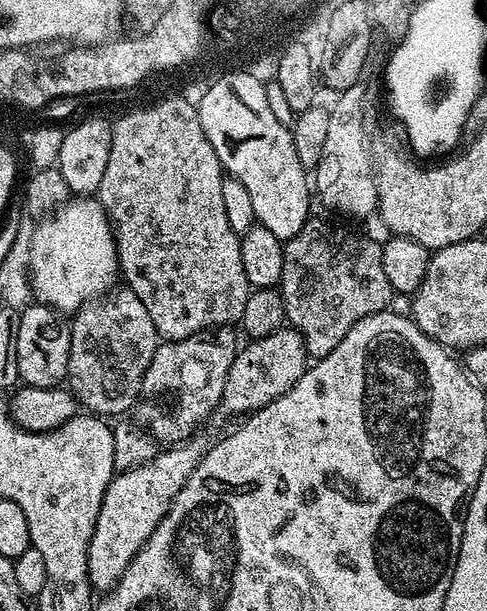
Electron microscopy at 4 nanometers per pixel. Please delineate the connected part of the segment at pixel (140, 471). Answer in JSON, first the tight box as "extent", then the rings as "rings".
{"extent":[87,438,205,594],"rings":[[[192,438],[182,444],[164,447],[156,451],[149,462],[118,473],[105,490],[101,510],[93,530],[93,538],[87,551],[87,569],[91,587],[96,593],[107,594],[119,583],[131,559],[142,550],[153,530],[163,521],[163,515],[171,509],[181,486],[193,474],[203,457],[205,444],[199,438]]]}

